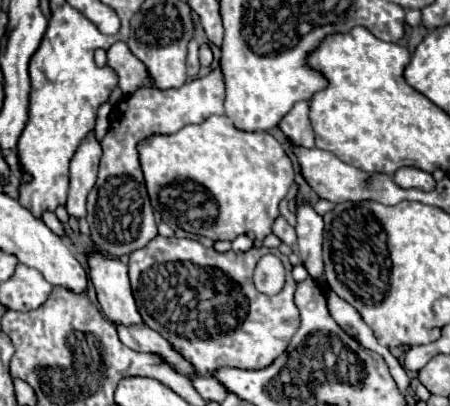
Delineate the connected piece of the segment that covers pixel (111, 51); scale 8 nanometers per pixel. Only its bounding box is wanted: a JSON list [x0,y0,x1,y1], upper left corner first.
[107,41,151,95]

